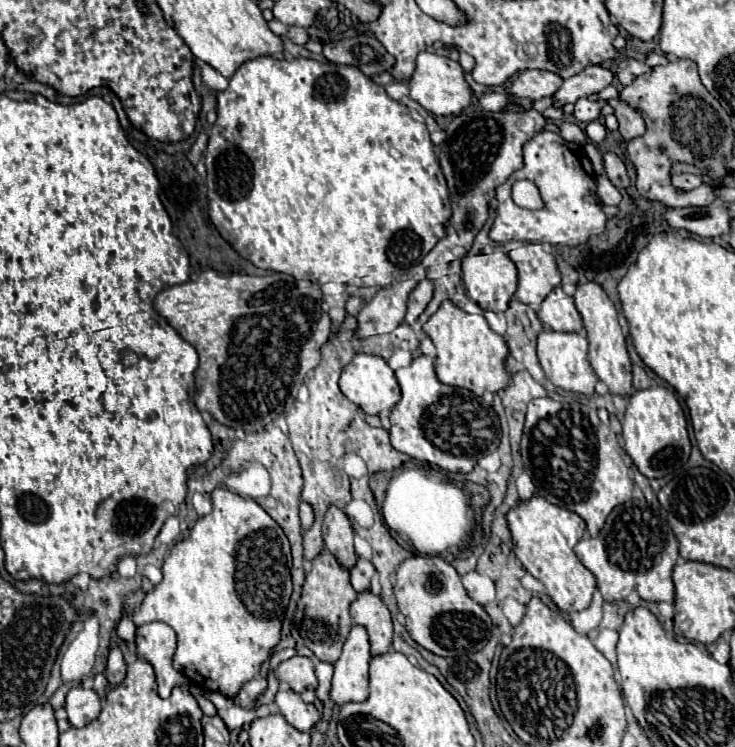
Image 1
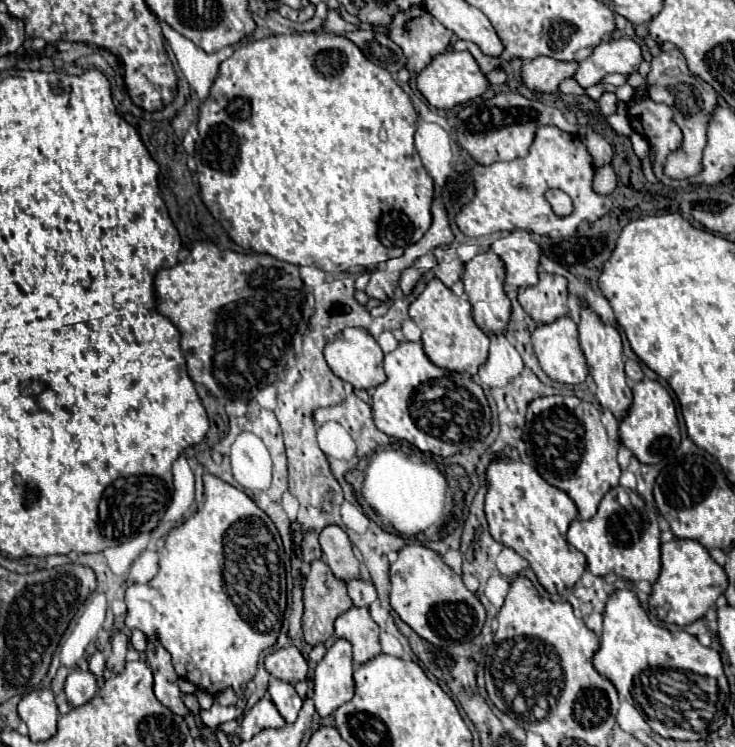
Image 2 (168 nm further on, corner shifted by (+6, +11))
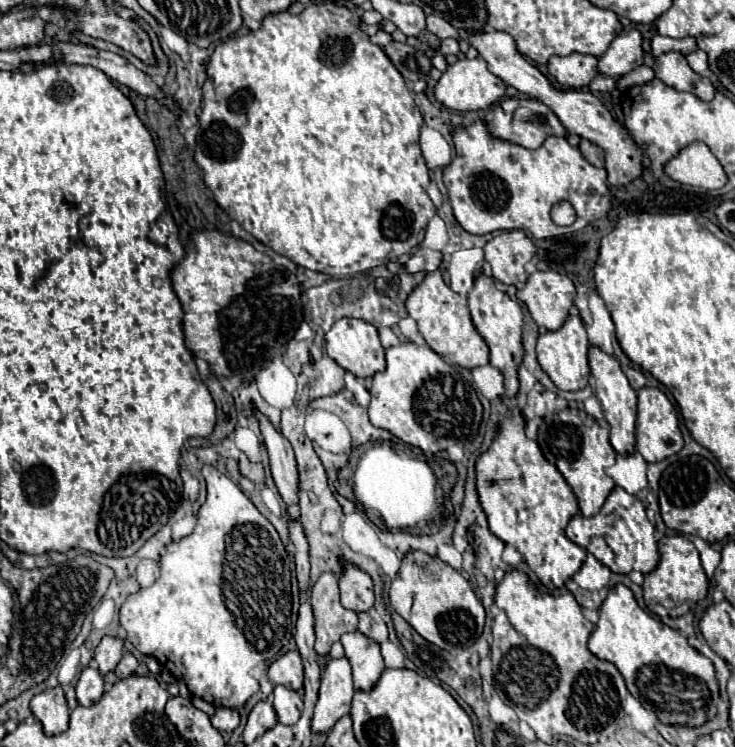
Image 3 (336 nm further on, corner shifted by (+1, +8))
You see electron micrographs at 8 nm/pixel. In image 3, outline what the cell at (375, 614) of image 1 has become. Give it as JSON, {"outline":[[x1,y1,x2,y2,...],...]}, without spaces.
{"outline":[[359,632,343,634,341,644,351,664,355,690,371,690,385,670,379,646,371,644,371,640,367,640,365,636,359,636]]}

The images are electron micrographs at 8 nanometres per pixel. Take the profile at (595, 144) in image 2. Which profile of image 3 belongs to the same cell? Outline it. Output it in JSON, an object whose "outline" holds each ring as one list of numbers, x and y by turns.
{"outline":[[581,140,581,142,579,142,579,150,581,150,581,154,585,156,585,160,587,160,589,164,599,166,599,168,605,164,605,158,603,158,601,148,595,146,595,144,591,144,589,140]]}

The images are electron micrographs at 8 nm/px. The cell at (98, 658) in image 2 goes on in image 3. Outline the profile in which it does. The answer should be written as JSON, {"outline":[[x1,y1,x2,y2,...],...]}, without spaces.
{"outline":[[105,636,105,638,99,642,99,646,95,648,95,660,97,660,97,664,99,664,99,672,101,672,101,674,111,672,111,670,119,664,123,652,125,652,125,640,123,640,123,638]]}

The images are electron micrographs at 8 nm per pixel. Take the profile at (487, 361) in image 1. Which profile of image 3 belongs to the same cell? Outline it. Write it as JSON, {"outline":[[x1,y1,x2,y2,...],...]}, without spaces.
{"outline":[[429,272,419,286,413,288,409,294,405,308,409,316,417,322,419,332,423,334,425,342,431,350,435,350,445,362,461,366,461,368,475,368,489,364,489,348,485,340,479,336,471,322,471,314,467,308,467,298,453,292,441,278,441,272]]}

